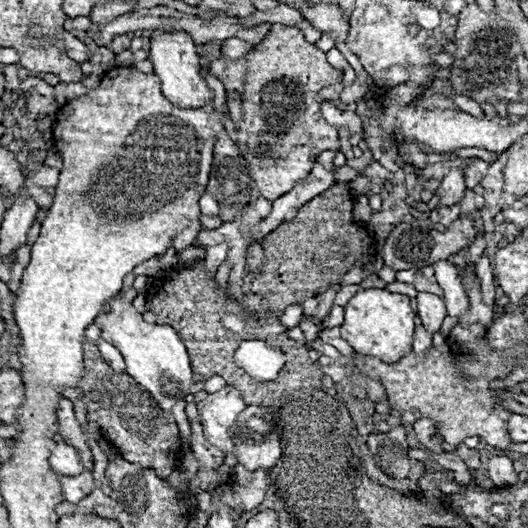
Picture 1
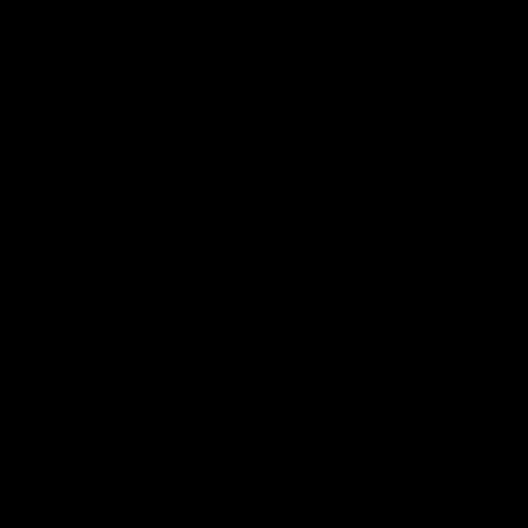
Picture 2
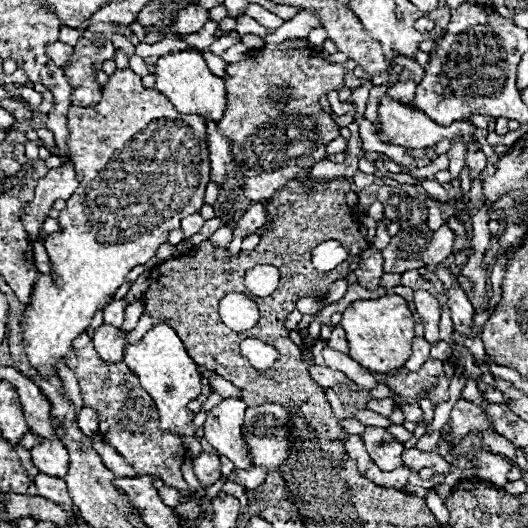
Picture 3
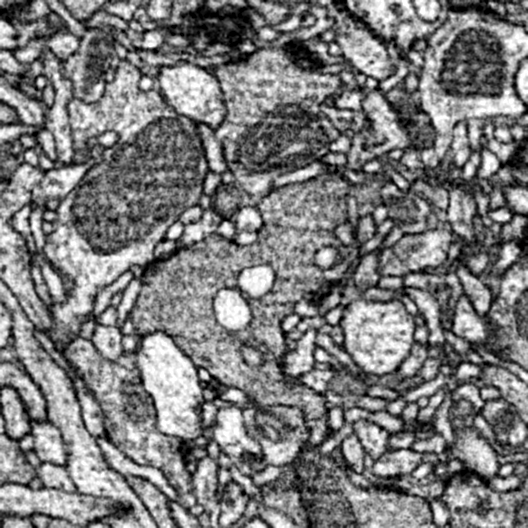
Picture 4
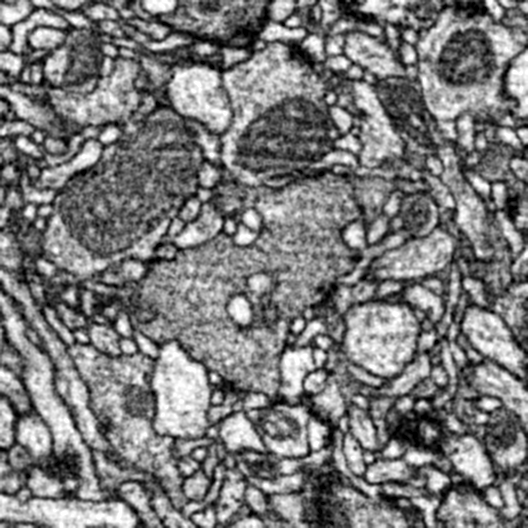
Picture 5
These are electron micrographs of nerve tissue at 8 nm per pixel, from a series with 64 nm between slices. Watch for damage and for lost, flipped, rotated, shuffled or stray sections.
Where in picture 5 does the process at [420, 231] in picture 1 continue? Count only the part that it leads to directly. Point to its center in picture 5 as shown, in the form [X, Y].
[420, 258]

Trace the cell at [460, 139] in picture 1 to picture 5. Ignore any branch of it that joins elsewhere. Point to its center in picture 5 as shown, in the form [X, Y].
[381, 140]

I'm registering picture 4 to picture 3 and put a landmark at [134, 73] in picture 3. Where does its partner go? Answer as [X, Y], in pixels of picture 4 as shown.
[135, 73]

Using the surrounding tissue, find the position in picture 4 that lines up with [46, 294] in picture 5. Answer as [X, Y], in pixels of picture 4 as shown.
[51, 295]

